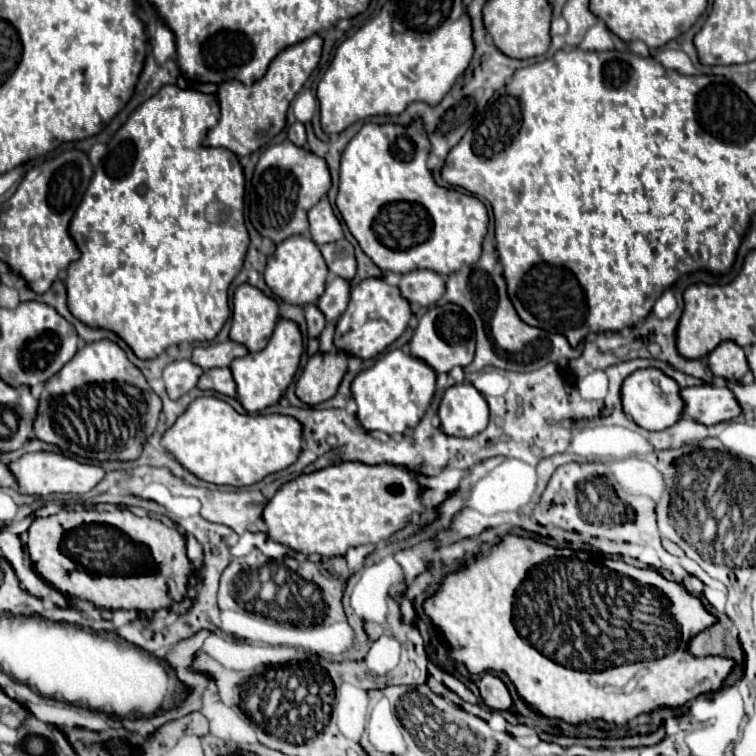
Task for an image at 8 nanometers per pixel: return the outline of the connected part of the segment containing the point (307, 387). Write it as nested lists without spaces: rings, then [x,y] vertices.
[[[331,350],[327,354],[317,352],[309,358],[303,374],[297,380],[297,396],[307,406],[317,406],[319,402],[335,396],[343,374],[347,372],[347,352]]]

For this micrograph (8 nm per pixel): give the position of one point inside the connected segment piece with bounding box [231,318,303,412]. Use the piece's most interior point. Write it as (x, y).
(262, 377)

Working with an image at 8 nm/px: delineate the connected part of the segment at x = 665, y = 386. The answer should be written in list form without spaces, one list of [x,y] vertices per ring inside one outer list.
[[[645,368],[633,372],[625,382],[623,382],[623,410],[645,430],[665,430],[673,426],[675,422],[681,420],[685,402],[681,398],[681,386],[663,374],[659,368]]]

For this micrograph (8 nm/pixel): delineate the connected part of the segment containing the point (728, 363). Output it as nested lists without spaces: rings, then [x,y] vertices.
[[[727,340],[721,342],[711,354],[709,354],[709,368],[715,376],[725,378],[727,382],[741,380],[745,372],[749,370],[749,364],[745,360],[745,352],[735,342]]]

